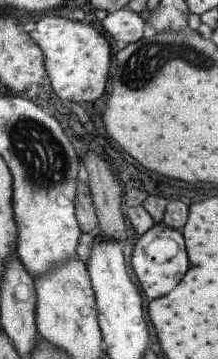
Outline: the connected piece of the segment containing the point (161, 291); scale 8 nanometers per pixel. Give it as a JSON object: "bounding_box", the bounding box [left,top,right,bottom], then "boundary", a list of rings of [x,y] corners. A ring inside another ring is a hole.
{"bounding_box":[130,224,191,300],"boundary":[[[155,224],[138,239],[130,265],[133,266],[134,276],[141,285],[142,293],[149,300],[165,297],[178,286],[191,267],[182,233],[168,228],[165,224]]]}

